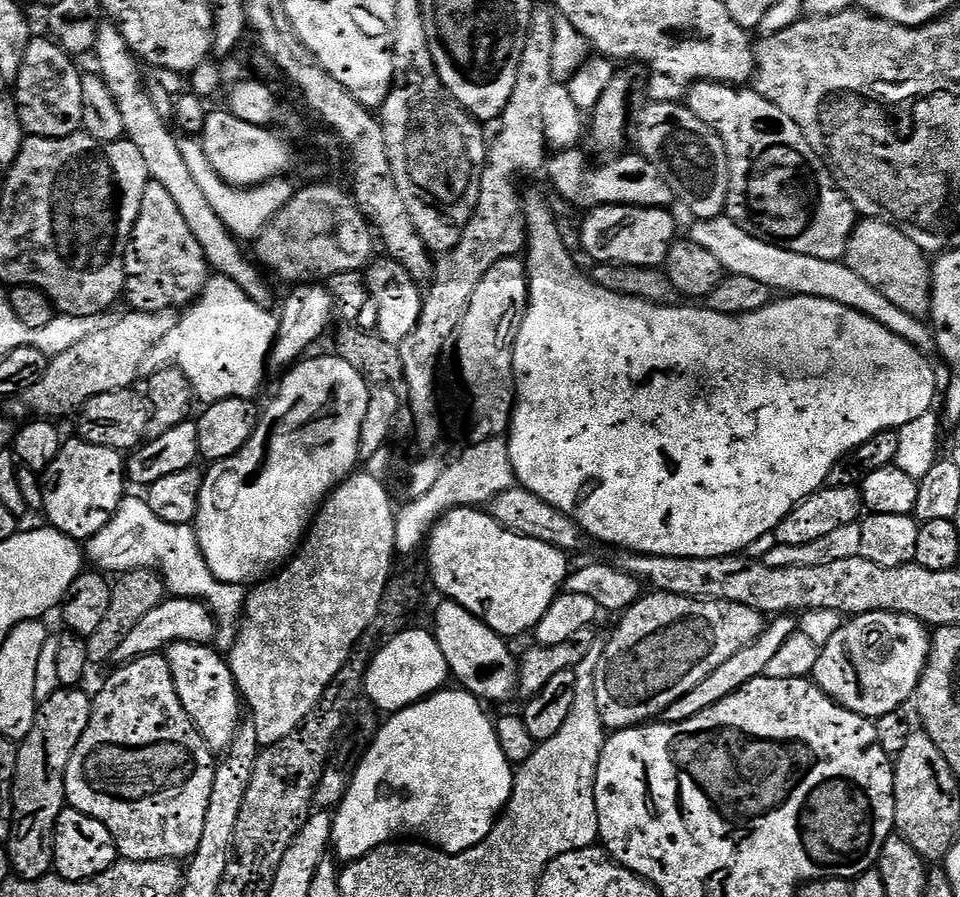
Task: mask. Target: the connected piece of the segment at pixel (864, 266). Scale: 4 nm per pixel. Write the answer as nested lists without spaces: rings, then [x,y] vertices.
[[[861,219],[856,229],[850,234],[846,262],[852,267],[854,274],[860,275],[865,282],[870,282],[870,286],[874,286],[878,294],[890,298],[890,302],[894,302],[898,310],[906,310],[906,314],[921,318],[931,313],[932,264],[926,253],[918,246],[918,242],[914,242],[914,238],[906,238],[906,234],[902,234],[902,230],[898,230],[893,224],[888,224],[885,220]]]

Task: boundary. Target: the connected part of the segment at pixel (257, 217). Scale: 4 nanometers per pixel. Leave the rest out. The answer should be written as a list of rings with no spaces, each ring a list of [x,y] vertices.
[[[184,138],[179,141],[182,157],[186,160],[186,165],[198,182],[198,187],[206,194],[206,198],[214,208],[214,212],[224,221],[225,226],[233,236],[237,238],[255,238],[260,235],[260,231],[267,226],[290,202],[294,191],[294,184],[288,178],[277,178],[262,184],[257,184],[251,188],[236,188],[233,184],[228,184],[220,175],[218,170],[210,164],[210,158],[206,156],[203,143],[196,138]]]

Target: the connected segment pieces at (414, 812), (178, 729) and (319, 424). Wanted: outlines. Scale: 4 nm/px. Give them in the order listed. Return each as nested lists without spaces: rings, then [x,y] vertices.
[[[463,690],[448,691],[433,692],[426,699],[420,700],[416,704],[409,704],[401,712],[391,713],[381,723],[374,742],[368,747],[362,762],[356,767],[356,773],[352,775],[346,794],[340,799],[332,817],[331,847],[334,852],[337,852],[335,855],[341,861],[351,862],[363,856],[368,856],[378,846],[393,843],[397,838],[415,838],[417,841],[427,842],[431,847],[441,852],[465,852],[474,846],[478,846],[478,842],[482,842],[482,838],[486,838],[486,834],[490,834],[490,830],[496,824],[496,821],[500,819],[501,812],[508,804],[508,799],[512,797],[514,765],[506,758],[506,754],[502,754],[502,746],[498,746],[496,726],[490,716],[488,720],[487,714],[484,713],[485,705],[470,692]]]
[[[167,655],[139,656],[115,670],[100,693],[95,693],[90,722],[66,766],[67,807],[98,818],[116,839],[116,851],[123,859],[183,861],[192,857],[202,842],[217,757],[178,698]]]
[[[338,355],[315,356],[287,369],[285,376],[288,377],[281,382],[268,409],[263,409],[250,442],[246,442],[238,454],[215,461],[209,467],[212,469],[204,472],[194,527],[212,573],[227,584],[247,585],[248,580],[259,581],[271,564],[283,565],[307,537],[320,505],[339,484],[357,471],[360,431],[370,399],[369,381]]]

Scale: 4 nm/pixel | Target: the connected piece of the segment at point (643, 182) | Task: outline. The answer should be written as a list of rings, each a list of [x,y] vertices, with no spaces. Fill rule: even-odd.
[[[579,147],[557,151],[547,161],[546,176],[552,179],[556,192],[564,200],[577,204],[583,210],[599,208],[602,204],[621,204],[635,208],[666,208],[674,204],[674,193],[666,178],[645,156],[621,155],[609,159],[601,168],[588,168],[588,156]],[[553,159],[553,160],[552,160]],[[621,159],[621,160],[620,160]]]

